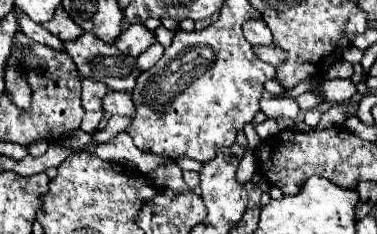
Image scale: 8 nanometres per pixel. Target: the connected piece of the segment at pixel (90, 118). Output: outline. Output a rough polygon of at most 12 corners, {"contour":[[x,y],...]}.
{"contour":[[103,111],[87,113],[81,129],[93,133],[103,119]]}

